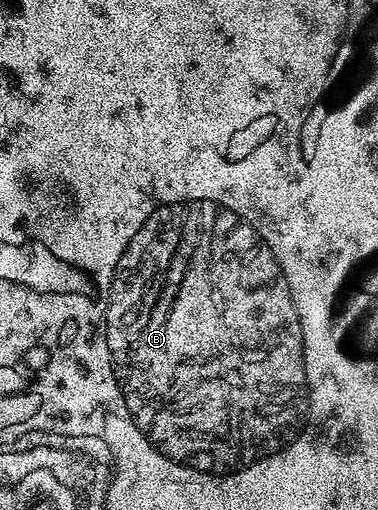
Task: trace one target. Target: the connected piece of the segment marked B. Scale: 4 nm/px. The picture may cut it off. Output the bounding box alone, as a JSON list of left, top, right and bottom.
[104,198,308,478]

